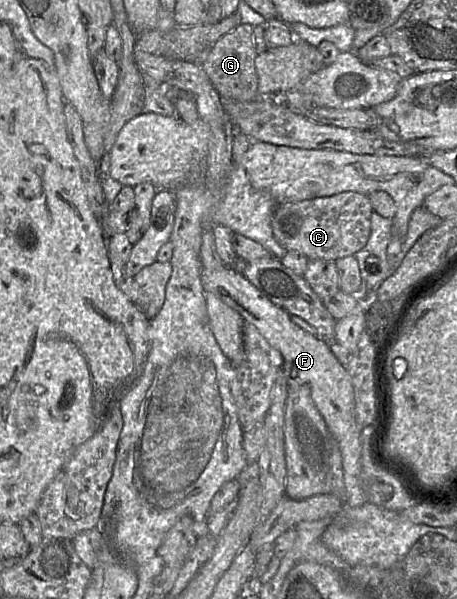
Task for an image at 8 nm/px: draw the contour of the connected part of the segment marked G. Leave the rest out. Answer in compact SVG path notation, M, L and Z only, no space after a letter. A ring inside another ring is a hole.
M240 24L223 35L205 53L201 66L213 87L223 100L251 101L258 95L258 77L255 69L257 52L251 24Z

